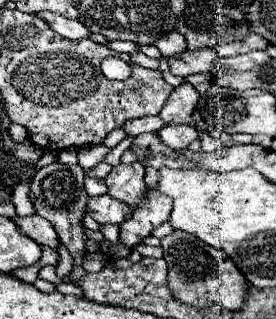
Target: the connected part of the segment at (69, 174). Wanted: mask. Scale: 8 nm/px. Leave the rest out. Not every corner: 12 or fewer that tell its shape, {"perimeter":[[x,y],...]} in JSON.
{"perimeter":[[80,165],[34,175],[36,213],[74,257],[70,281],[86,273],[82,217],[88,205]]}

